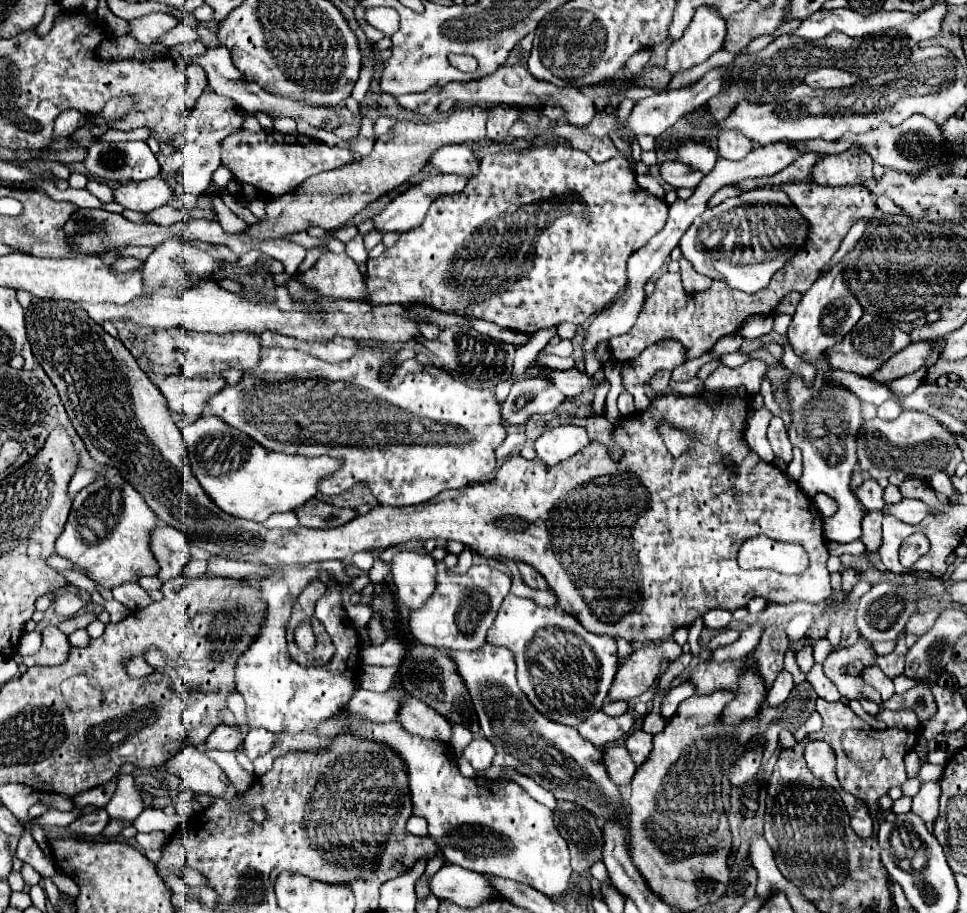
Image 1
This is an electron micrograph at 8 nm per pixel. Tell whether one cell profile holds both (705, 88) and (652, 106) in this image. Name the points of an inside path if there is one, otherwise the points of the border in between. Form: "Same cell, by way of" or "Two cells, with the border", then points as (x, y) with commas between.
Same cell, by way of (678, 100)

